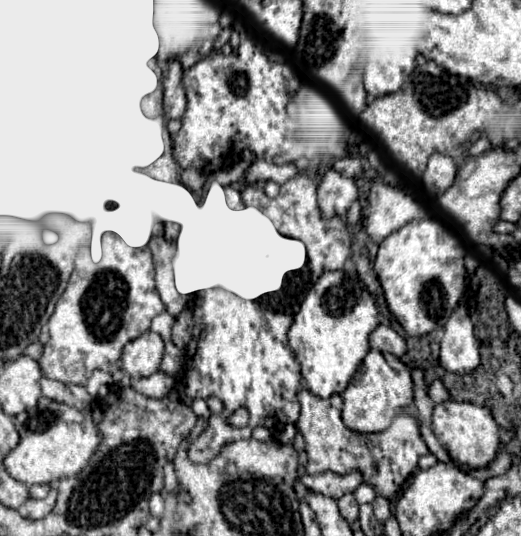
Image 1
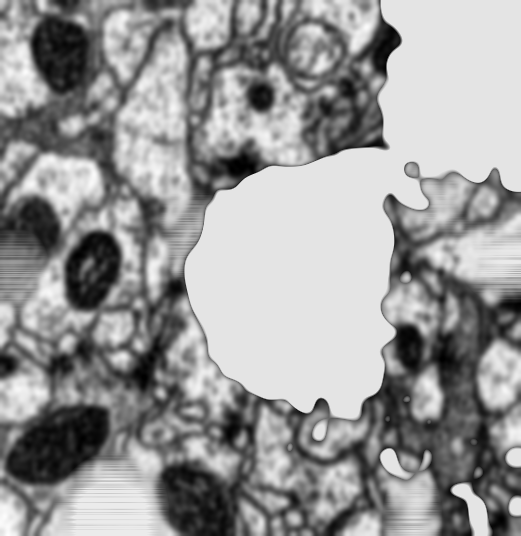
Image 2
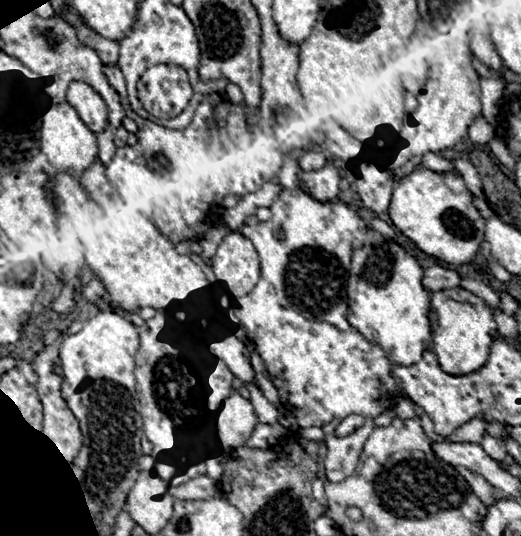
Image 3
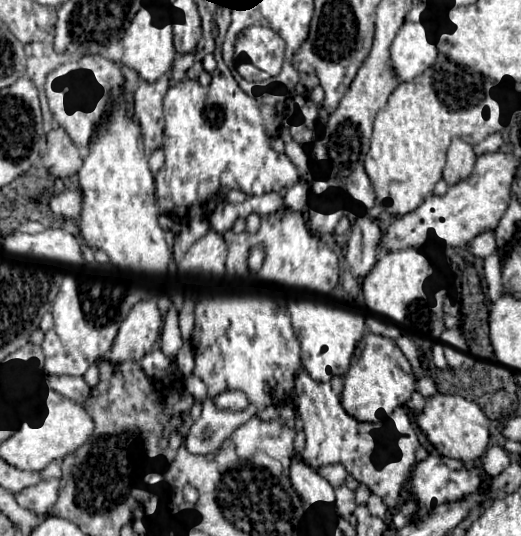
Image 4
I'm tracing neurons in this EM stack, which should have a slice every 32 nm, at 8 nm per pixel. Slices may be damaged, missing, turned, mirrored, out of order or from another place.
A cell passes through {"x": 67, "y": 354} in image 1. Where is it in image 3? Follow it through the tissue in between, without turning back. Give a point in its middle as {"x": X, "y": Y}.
{"x": 182, "y": 382}

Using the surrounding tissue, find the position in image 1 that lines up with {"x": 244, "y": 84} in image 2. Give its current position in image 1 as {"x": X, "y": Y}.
{"x": 220, "y": 74}

